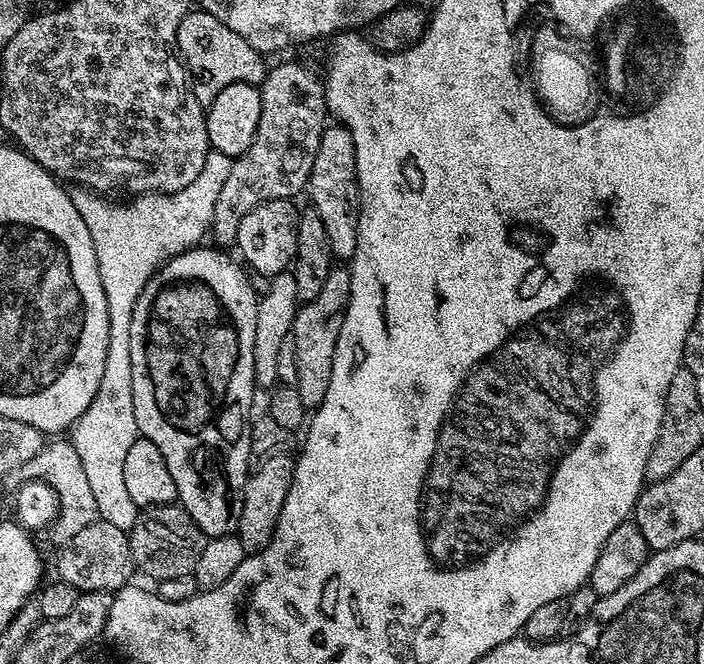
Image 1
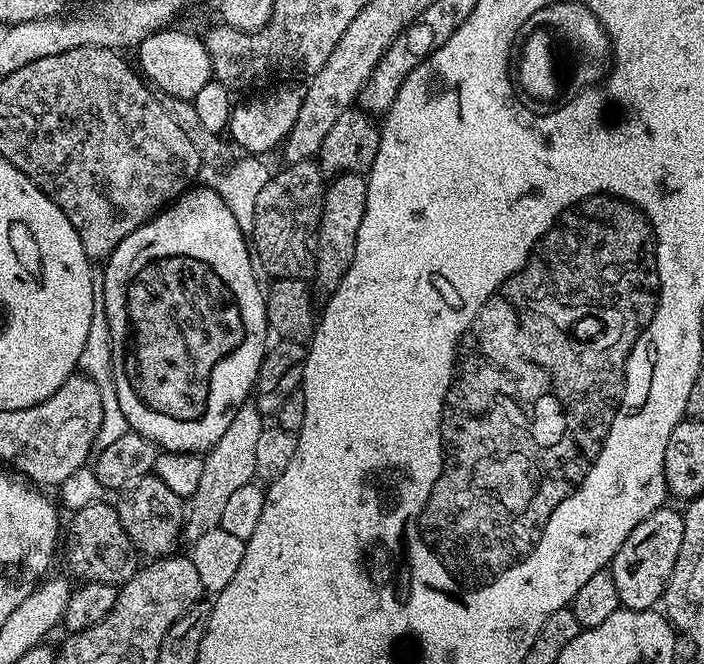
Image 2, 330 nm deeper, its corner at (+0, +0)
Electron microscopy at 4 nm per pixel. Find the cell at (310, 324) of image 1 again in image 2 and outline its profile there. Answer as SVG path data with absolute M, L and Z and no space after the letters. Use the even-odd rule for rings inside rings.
M341 172L327 181L314 261L314 284L316 280L315 287L320 287L324 294L331 294L339 286L346 270L350 270L350 262L354 262L354 246L358 226L362 226L362 218L366 214L367 197L368 181L361 173Z

